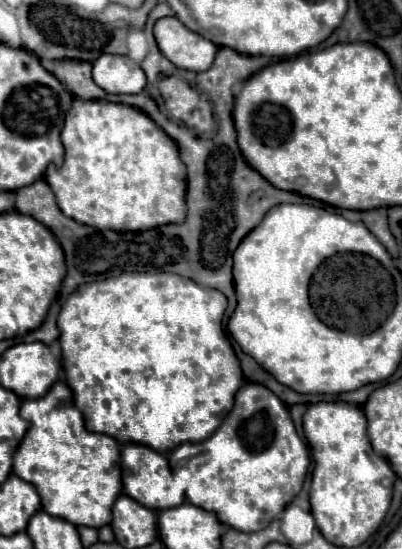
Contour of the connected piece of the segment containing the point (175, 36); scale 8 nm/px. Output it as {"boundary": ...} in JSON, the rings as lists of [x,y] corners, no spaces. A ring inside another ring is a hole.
{"boundary":[[[175,16],[157,20],[153,34],[163,56],[167,56],[177,68],[183,70],[209,70],[219,50],[217,44],[191,32]]]}

